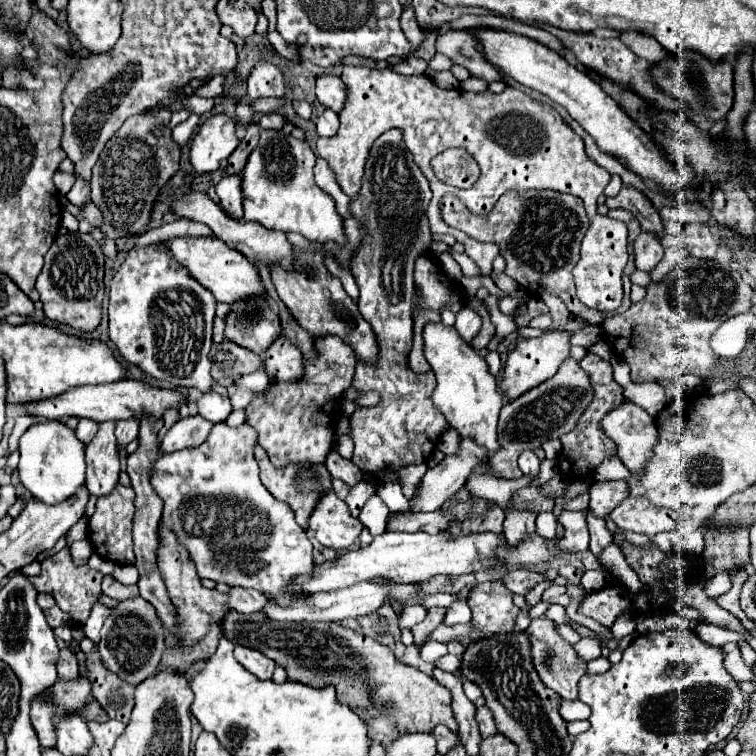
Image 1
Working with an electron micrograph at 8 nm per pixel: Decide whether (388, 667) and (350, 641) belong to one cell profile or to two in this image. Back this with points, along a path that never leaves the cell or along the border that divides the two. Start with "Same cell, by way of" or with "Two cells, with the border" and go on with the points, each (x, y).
Same cell, by way of (368, 654)

